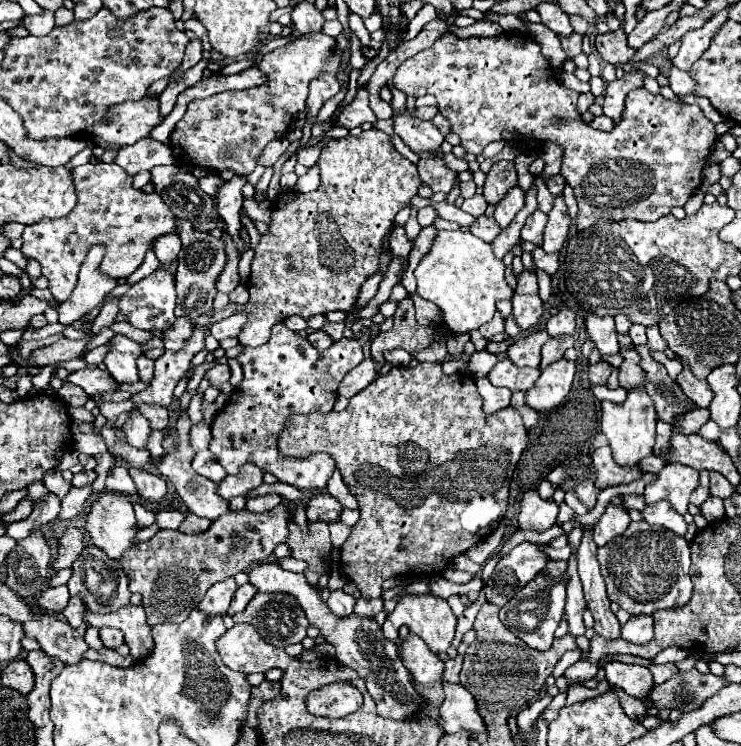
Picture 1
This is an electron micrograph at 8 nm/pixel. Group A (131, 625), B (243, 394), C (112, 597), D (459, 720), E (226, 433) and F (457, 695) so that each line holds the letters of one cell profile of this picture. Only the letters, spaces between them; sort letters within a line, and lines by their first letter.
A
B E
C
D F

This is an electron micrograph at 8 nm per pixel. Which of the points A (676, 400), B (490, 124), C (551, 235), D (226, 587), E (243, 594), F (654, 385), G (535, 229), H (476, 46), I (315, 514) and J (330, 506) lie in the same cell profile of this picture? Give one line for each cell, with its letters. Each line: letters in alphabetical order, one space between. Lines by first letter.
A F
B H
C
D
E
G
I J

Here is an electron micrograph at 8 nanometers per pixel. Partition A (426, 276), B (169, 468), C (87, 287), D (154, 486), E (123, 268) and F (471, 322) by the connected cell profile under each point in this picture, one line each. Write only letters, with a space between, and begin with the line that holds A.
A F
B
C
D
E

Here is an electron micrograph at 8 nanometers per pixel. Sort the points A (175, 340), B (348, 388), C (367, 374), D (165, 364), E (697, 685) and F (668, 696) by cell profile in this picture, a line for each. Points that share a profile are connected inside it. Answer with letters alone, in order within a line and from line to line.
A
B C
D
E F

